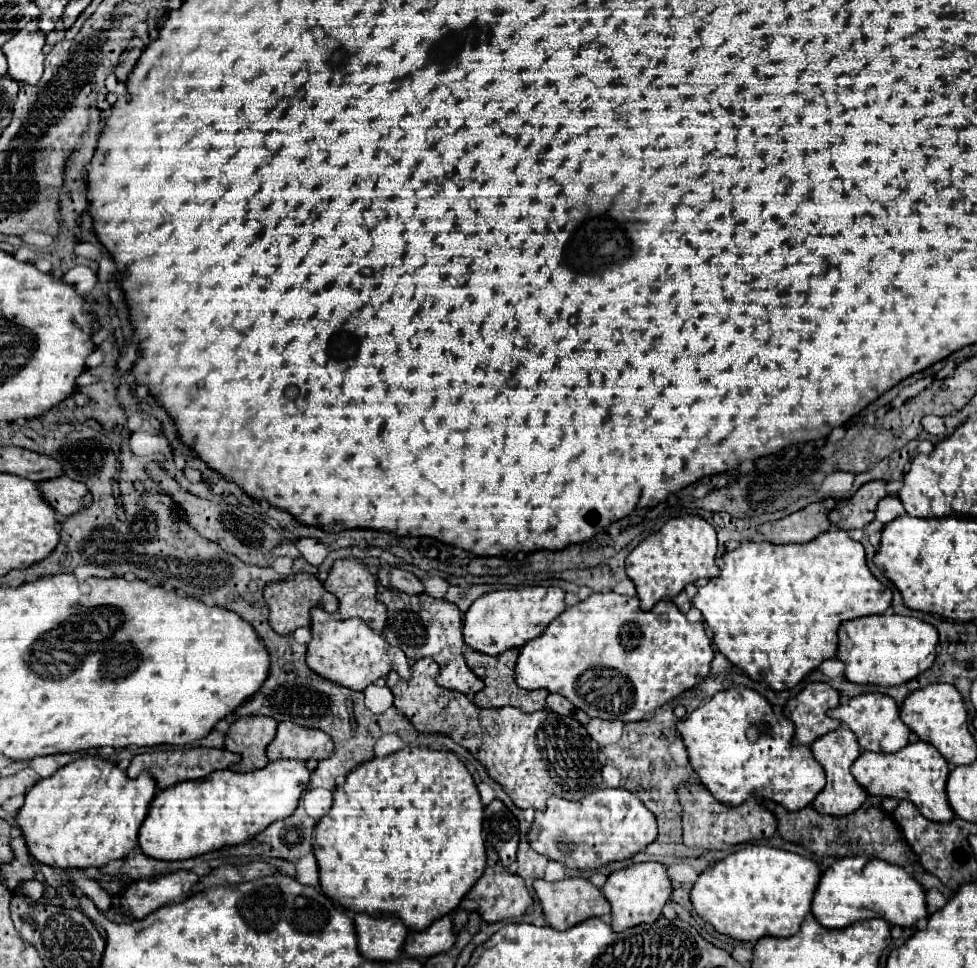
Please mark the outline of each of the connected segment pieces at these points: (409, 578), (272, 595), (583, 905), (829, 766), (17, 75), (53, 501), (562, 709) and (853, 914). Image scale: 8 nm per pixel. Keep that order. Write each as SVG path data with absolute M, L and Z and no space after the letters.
M382 568L378 574L378 582L388 590L400 590L404 594L422 594L424 592L422 582L414 574L400 570L400 568Z
M296 574L294 580L290 582L274 582L264 588L264 600L270 610L268 622L276 634L292 634L296 628L310 626L310 608L320 606L324 602L324 610L334 614L338 610L336 598L324 590L320 580L316 580L310 574Z
M564 878L560 882L546 882L546 880L534 880L534 892L542 904L542 912L548 920L548 924L556 930L568 930L576 926L578 922L584 922L588 918L604 918L610 914L610 904L602 896L602 892L592 886L586 878Z
M842 726L838 730L828 732L826 736L818 738L810 746L810 750L812 750L812 756L816 758L816 762L820 762L820 766L826 772L826 786L824 786L824 790L812 802L814 810L820 812L820 814L828 814L828 816L846 816L846 814L856 812L862 806L862 802L866 800L866 796L868 796L866 790L850 774L852 762L860 756L860 746L856 742L856 736L848 728Z
M38 20L28 22L28 26L24 30L20 30L18 34L14 34L4 46L4 54L8 58L8 74L18 80L20 84L36 84L42 78L42 64L44 64L44 48L46 44L46 36L44 32L38 28Z
M68 476L50 478L38 484L38 490L42 498L62 516L76 514L92 502L92 496L88 494L88 488L80 482L70 480Z
M548 694L546 706L548 706L552 712L562 714L562 716L570 716L570 714L574 712L574 706L572 706L566 698L562 698L562 696L558 696L558 694Z
M866 856L840 858L822 874L814 892L812 914L828 930L840 930L872 918L884 918L890 926L908 928L928 916L924 888L904 868Z

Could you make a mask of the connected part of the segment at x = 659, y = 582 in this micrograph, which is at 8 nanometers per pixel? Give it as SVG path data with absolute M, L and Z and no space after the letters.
M684 514L668 520L662 530L648 536L640 542L626 558L626 574L632 578L638 590L640 606L644 612L660 600L672 600L678 596L686 584L700 578L716 578L720 568L714 562L716 558L716 532L700 516Z

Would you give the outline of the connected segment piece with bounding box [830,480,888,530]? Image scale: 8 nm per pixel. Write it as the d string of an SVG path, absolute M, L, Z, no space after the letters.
M874 480L864 484L852 498L840 500L836 508L830 512L830 522L840 530L864 528L874 520L874 512L878 502L886 496L886 482Z

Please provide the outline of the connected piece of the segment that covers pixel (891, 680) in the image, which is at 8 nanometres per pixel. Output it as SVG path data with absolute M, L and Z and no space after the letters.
M898 614L864 616L840 624L836 658L844 662L844 678L848 682L900 686L932 666L936 658L936 644L936 628L918 618Z

